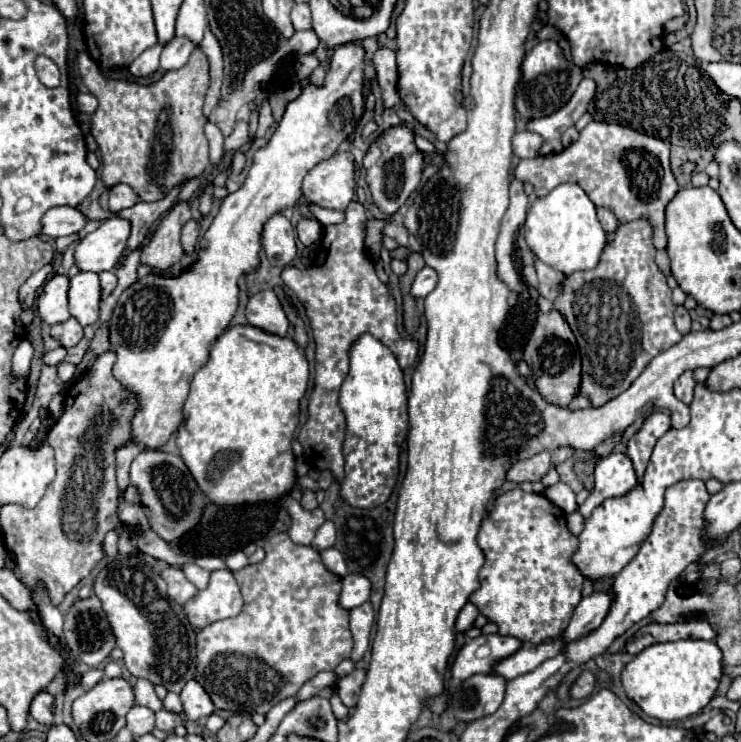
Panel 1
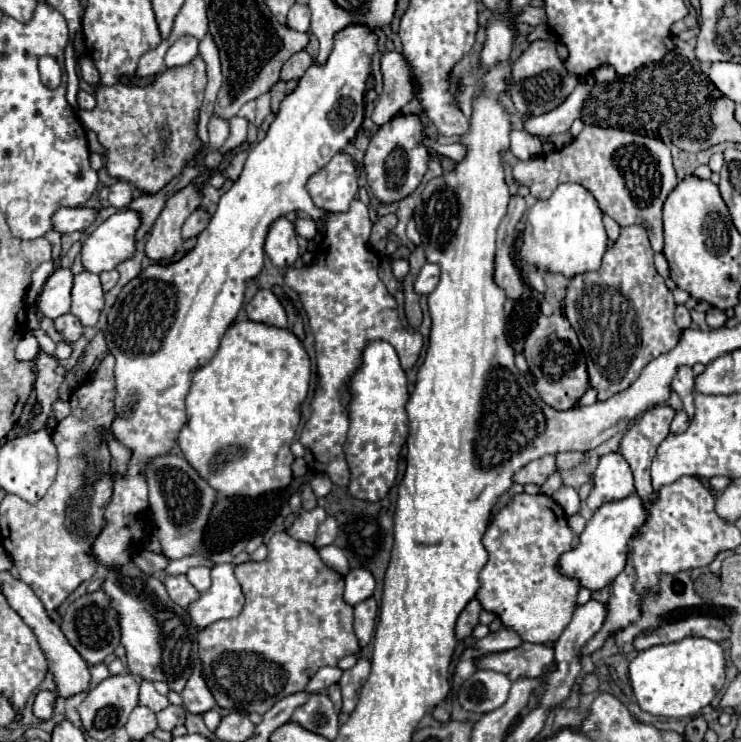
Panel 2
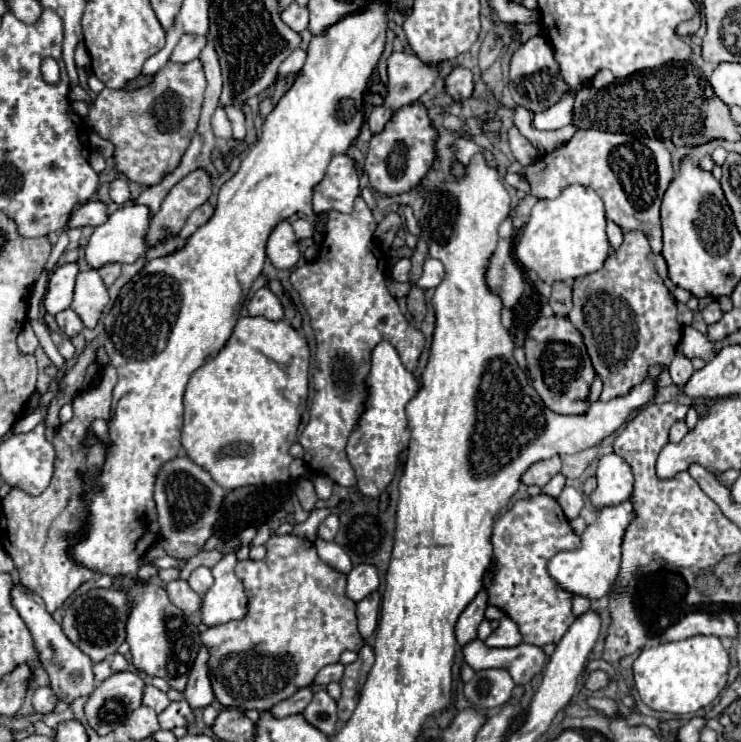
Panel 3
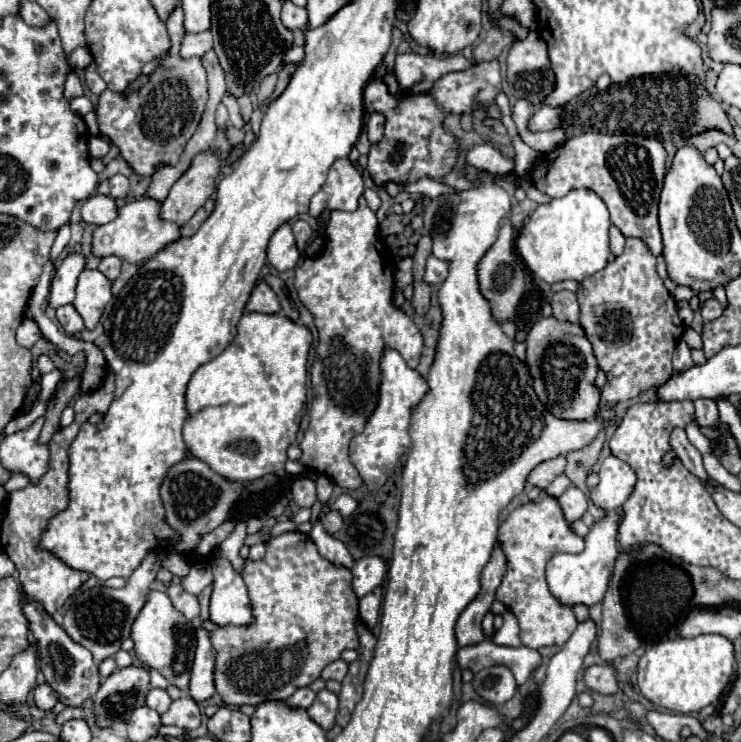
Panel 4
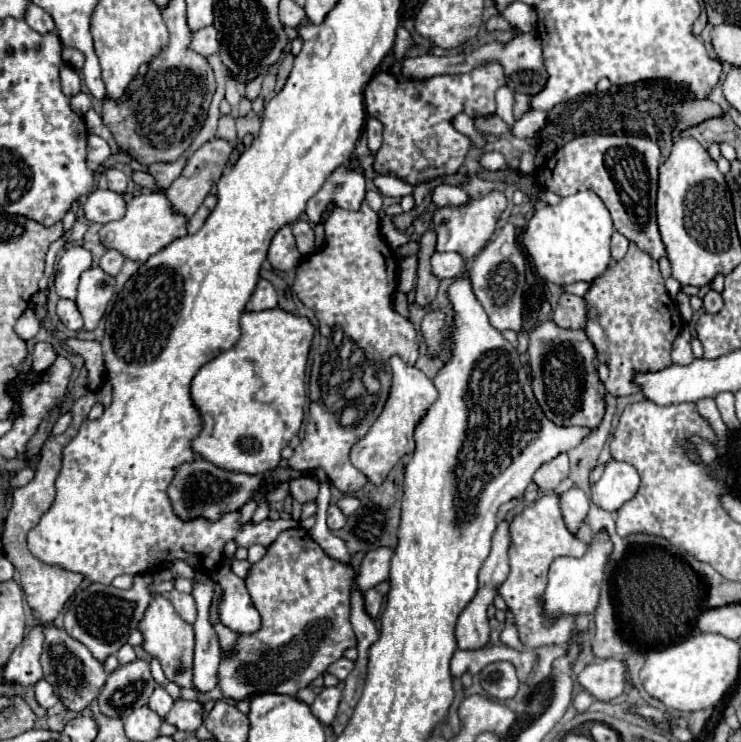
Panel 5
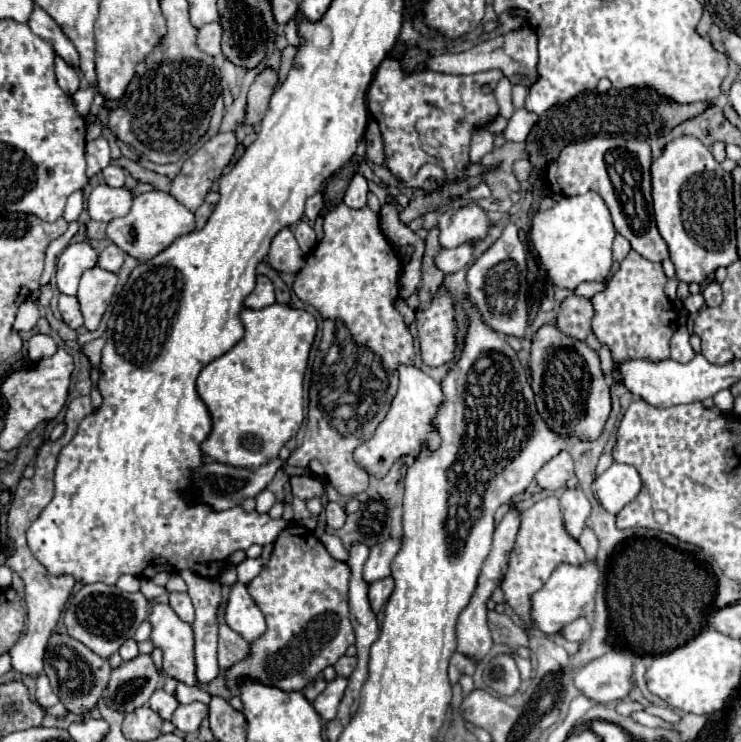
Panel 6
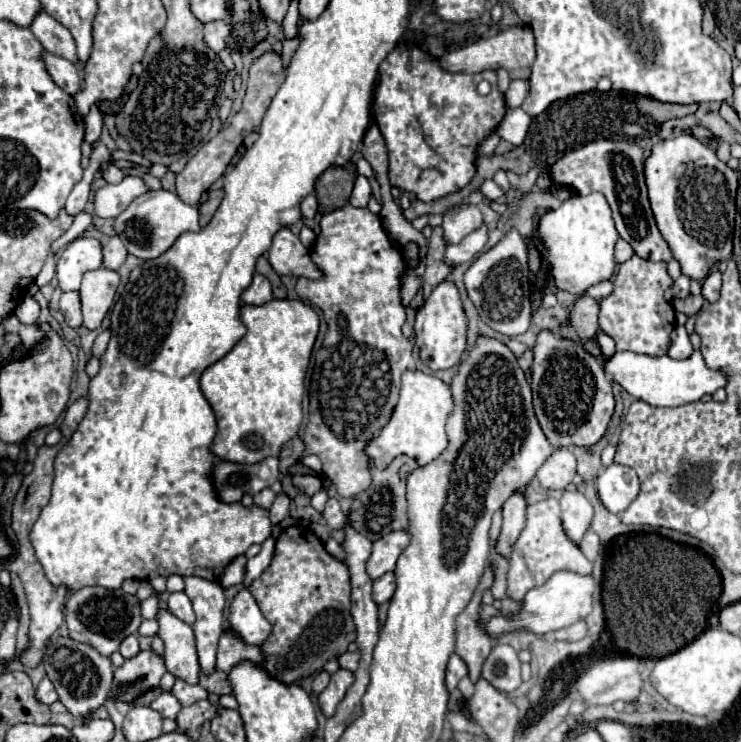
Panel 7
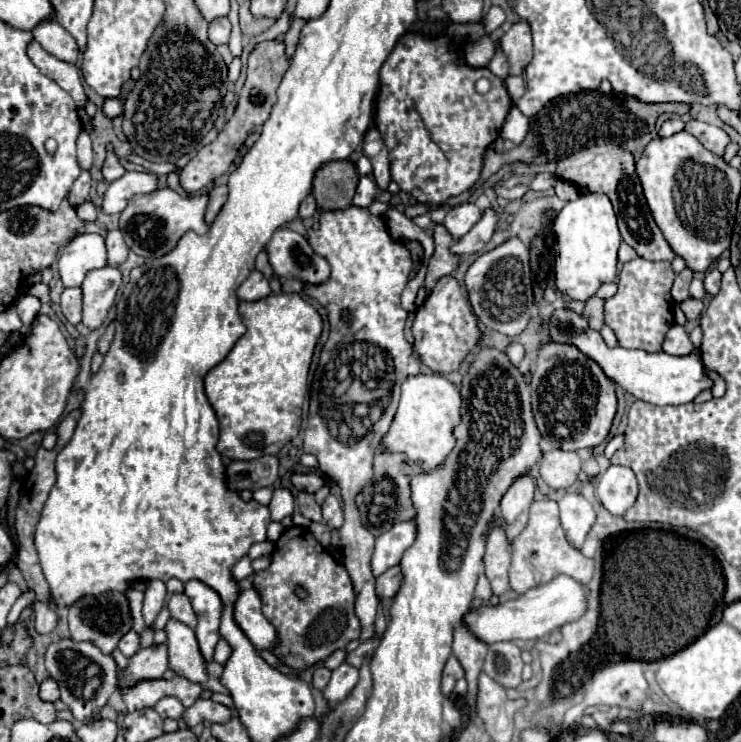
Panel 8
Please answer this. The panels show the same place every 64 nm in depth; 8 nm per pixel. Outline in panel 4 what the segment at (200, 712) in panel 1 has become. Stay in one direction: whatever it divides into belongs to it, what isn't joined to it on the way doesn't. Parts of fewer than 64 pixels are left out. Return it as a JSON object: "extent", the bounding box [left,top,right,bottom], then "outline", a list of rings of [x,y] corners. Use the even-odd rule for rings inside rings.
{"extent":[188,628,216,702],"outline":[[[198,628],[196,660],[192,666],[192,676],[190,676],[190,686],[188,686],[188,694],[194,702],[204,702],[216,694],[214,678],[212,678],[214,656],[216,652],[212,650],[212,644],[208,642],[208,632]]]}

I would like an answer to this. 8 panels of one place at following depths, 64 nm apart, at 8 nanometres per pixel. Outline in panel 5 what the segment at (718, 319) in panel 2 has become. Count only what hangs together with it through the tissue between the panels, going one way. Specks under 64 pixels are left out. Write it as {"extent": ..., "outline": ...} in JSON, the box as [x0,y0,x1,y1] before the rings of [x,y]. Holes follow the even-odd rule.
{"extent":[704,290,722,314],"outline":[[[710,290],[706,296],[704,296],[704,312],[706,314],[718,314],[722,310],[722,296],[714,290]]]}

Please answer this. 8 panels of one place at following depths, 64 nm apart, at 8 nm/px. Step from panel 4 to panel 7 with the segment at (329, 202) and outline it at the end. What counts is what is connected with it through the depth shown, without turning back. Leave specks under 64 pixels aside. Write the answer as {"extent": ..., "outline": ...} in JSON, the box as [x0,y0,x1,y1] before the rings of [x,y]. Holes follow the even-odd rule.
{"extent":[302,176,372,218],"outline":[[[358,176],[356,182],[354,182],[354,190],[350,194],[350,204],[356,206],[356,208],[364,208],[368,206],[368,200],[372,196],[372,190],[370,190],[370,184],[368,184],[368,178],[364,176]],[[316,194],[306,196],[304,202],[302,202],[302,216],[304,216],[304,218],[314,218],[314,216],[316,216],[316,210],[318,210]]]}

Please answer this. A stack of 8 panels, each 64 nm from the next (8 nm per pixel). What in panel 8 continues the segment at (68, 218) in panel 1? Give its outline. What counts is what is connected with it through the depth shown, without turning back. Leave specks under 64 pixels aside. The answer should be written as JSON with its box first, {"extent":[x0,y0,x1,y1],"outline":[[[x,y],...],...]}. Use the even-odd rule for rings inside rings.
{"extent":[102,172,156,214],"outline":[[[126,172],[122,178],[112,182],[102,196],[102,212],[104,214],[120,214],[130,196],[148,194],[156,190],[156,174],[150,172]]]}

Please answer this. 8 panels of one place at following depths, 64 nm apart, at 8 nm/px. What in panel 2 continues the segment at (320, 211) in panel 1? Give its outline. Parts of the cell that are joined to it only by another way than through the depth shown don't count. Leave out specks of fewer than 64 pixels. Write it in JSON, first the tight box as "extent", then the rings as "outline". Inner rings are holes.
{"extent":[92,26,376,566],"outline":[[[348,26],[348,28],[344,28],[340,34],[336,34],[336,38],[334,38],[334,50],[332,50],[332,54],[328,56],[328,62],[326,62],[324,66],[310,66],[310,68],[306,70],[306,74],[300,78],[298,88],[296,88],[290,96],[284,98],[284,102],[280,104],[280,112],[276,114],[274,122],[270,124],[270,130],[268,130],[266,138],[250,150],[248,160],[246,160],[246,164],[244,164],[244,170],[242,170],[240,178],[232,184],[232,188],[230,188],[228,192],[222,194],[222,198],[220,198],[220,202],[218,202],[216,214],[212,216],[212,220],[210,220],[210,224],[206,226],[206,230],[198,236],[196,248],[194,248],[192,252],[188,252],[180,262],[174,262],[174,264],[168,264],[168,266],[166,266],[166,264],[152,264],[152,266],[148,266],[146,270],[142,270],[132,282],[128,282],[128,284],[124,286],[124,290],[120,292],[116,304],[112,306],[112,310],[110,310],[110,314],[108,314],[108,326],[106,326],[106,344],[108,344],[110,354],[114,354],[114,358],[116,358],[116,368],[114,368],[116,388],[118,388],[118,396],[134,396],[134,400],[126,406],[126,410],[118,414],[118,418],[116,418],[112,430],[114,430],[116,440],[118,440],[120,444],[128,446],[134,454],[132,454],[132,460],[130,460],[128,476],[124,476],[124,478],[114,476],[114,496],[112,496],[112,502],[106,506],[106,520],[108,520],[108,524],[106,524],[106,528],[100,532],[100,536],[96,538],[96,542],[94,542],[94,546],[92,546],[92,552],[96,554],[96,558],[98,558],[100,564],[106,564],[106,566],[122,566],[124,562],[130,560],[130,556],[128,556],[128,552],[126,552],[128,546],[142,546],[144,540],[152,534],[152,522],[148,520],[148,486],[144,486],[144,466],[146,466],[148,460],[152,460],[152,458],[156,458],[156,456],[162,456],[162,454],[168,454],[170,448],[174,446],[174,442],[176,442],[176,438],[178,438],[178,432],[180,432],[180,428],[182,428],[184,422],[186,422],[184,398],[186,398],[186,394],[188,394],[188,390],[190,390],[192,374],[194,374],[198,368],[202,368],[204,364],[210,362],[212,354],[216,352],[216,346],[220,344],[220,338],[222,338],[224,332],[230,328],[230,324],[234,322],[234,318],[236,318],[236,314],[238,314],[238,310],[240,310],[240,306],[242,306],[244,290],[246,290],[246,280],[256,278],[258,272],[262,270],[262,264],[264,264],[264,248],[262,248],[262,246],[264,246],[264,238],[266,238],[266,232],[268,232],[270,224],[272,224],[276,218],[286,216],[286,214],[292,212],[292,210],[300,210],[300,212],[308,214],[308,216],[314,218],[314,220],[320,220],[320,218],[326,218],[326,216],[328,216],[326,210],[320,210],[320,208],[314,206],[314,202],[312,202],[312,198],[310,198],[310,194],[308,194],[308,190],[306,190],[306,180],[308,180],[312,174],[316,174],[316,170],[320,170],[322,166],[326,166],[326,164],[330,162],[330,158],[332,158],[334,154],[338,154],[338,152],[356,136],[356,132],[358,132],[358,128],[360,128],[360,124],[362,124],[362,118],[364,118],[364,86],[366,86],[366,78],[368,78],[368,74],[370,74],[370,56],[372,56],[374,52],[376,52],[376,34],[370,32],[366,26]]]}

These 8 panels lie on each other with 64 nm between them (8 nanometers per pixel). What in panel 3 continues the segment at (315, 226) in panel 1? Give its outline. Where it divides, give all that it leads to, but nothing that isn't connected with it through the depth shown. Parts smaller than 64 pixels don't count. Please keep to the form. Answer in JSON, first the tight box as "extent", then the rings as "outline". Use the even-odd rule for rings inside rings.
{"extent":[292,218,314,238],"outline":[[[298,218],[292,222],[292,228],[296,232],[298,238],[310,238],[314,234],[314,226],[310,222],[306,222],[304,218]]]}

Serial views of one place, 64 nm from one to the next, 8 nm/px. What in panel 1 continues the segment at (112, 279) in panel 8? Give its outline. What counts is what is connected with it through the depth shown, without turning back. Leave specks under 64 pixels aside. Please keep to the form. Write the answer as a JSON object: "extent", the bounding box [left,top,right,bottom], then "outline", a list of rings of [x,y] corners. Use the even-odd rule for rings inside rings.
{"extent":[68,272,100,326],"outline":[[[78,272],[76,276],[70,278],[68,310],[70,310],[70,316],[80,322],[80,326],[88,326],[98,320],[100,282],[96,274]]]}

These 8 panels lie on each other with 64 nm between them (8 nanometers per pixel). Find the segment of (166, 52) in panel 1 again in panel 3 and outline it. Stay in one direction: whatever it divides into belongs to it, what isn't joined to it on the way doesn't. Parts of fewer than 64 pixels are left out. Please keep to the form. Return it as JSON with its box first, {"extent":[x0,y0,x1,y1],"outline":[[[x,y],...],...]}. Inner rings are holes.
{"extent":[170,34,206,64],"outline":[[[184,34],[180,38],[180,42],[176,44],[172,56],[170,56],[170,62],[178,62],[178,64],[186,64],[186,62],[192,62],[200,56],[200,50],[204,48],[204,42],[206,42],[206,36],[200,38],[200,36],[192,36],[192,34]]]}

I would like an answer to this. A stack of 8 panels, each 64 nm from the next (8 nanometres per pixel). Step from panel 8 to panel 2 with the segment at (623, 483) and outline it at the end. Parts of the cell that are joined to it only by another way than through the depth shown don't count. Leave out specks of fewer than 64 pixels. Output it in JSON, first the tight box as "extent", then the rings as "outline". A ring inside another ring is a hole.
{"extent":[586,454,634,510],"outline":[[[608,454],[600,460],[594,472],[594,488],[586,498],[590,510],[600,508],[604,502],[626,498],[634,492],[634,478],[622,454]]]}

